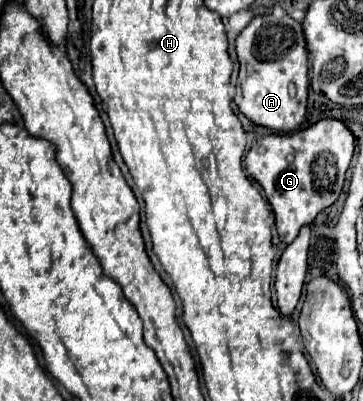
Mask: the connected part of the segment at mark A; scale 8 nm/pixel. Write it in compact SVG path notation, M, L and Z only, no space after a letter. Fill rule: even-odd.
M255 16L249 26L237 36L235 40L237 58L239 58L239 80L237 80L237 92L235 102L239 110L253 120L259 126L271 128L273 132L291 132L295 130L303 118L307 108L307 90L309 90L309 50L305 48L305 34L299 22L295 22L291 16L275 18L275 16Z

